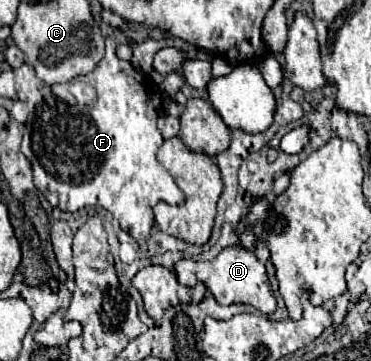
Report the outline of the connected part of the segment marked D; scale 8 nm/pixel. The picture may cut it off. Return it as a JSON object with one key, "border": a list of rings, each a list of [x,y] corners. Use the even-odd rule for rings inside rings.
{"border":[[[226,247],[220,251],[220,255],[212,261],[192,261],[182,259],[174,265],[180,285],[194,287],[198,281],[202,281],[208,291],[216,297],[218,303],[230,305],[230,303],[250,303],[262,313],[274,313],[276,311],[276,299],[270,289],[270,281],[266,275],[266,267],[258,261],[258,257],[242,247]]]}

